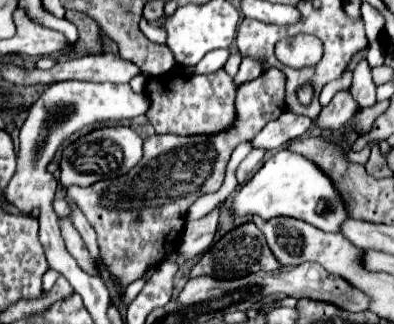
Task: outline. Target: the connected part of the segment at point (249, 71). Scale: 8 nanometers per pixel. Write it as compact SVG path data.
M245 57L243 63L241 63L241 67L239 67L239 73L233 77L233 83L235 83L235 87L239 87L239 85L243 85L247 81L257 79L259 75L261 75L261 63Z

